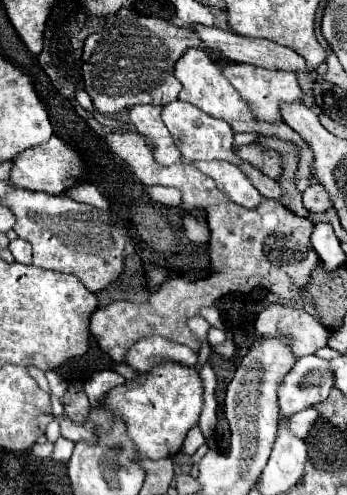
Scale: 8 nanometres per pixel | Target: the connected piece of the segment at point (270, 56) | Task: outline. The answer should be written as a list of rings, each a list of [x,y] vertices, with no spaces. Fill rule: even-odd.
[[[189,25],[189,29],[201,39],[201,43],[205,43],[209,49],[219,51],[223,57],[227,57],[229,61],[235,63],[249,63],[249,65],[257,65],[257,67],[265,67],[265,69],[279,69],[279,71],[291,71],[291,73],[307,73],[309,67],[305,65],[305,59],[301,55],[297,55],[295,51],[291,51],[289,47],[281,47],[275,45],[273,41],[265,41],[265,39],[251,39],[251,37],[243,37],[219,27],[203,27],[203,25]]]

